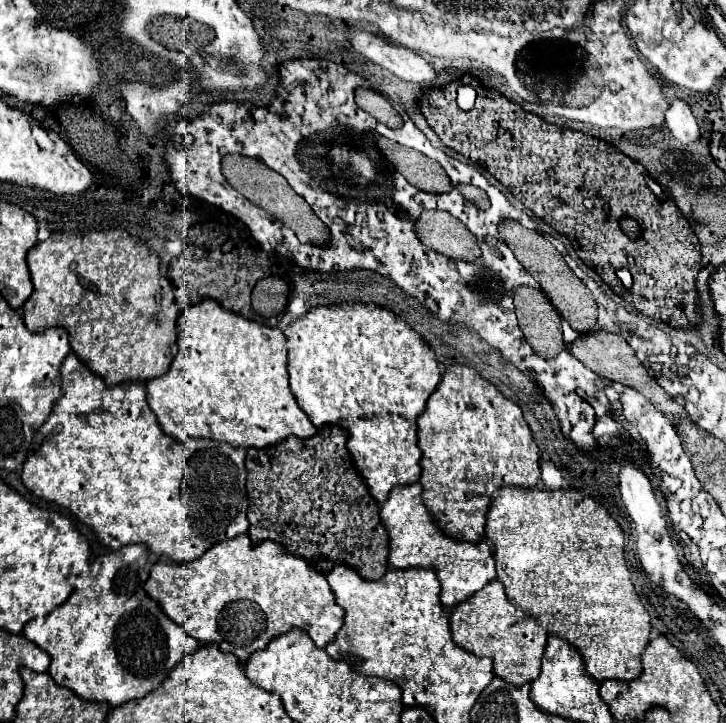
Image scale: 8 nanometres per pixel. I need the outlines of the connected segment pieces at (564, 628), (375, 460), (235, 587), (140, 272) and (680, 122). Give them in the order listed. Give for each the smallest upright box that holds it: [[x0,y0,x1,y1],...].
[[486,486,650,682],[284,304,440,502],[146,534,344,664],[22,228,178,384],[664,98,700,144]]

